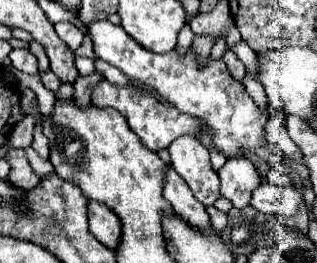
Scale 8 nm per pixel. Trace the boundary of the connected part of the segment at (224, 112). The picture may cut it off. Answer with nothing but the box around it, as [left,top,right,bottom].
[84,21,268,157]

